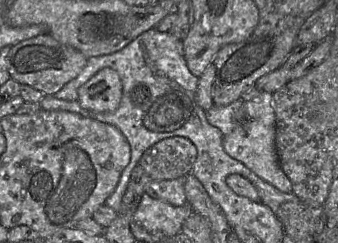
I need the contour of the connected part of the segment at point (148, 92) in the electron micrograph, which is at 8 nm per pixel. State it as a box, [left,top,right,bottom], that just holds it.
[40,28,202,212]

